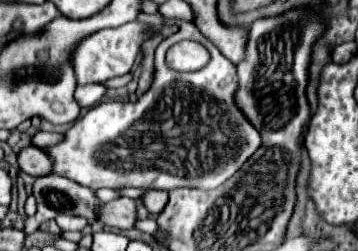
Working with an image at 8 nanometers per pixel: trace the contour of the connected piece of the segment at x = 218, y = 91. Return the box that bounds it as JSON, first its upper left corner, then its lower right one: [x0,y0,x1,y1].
[44,22,260,190]

